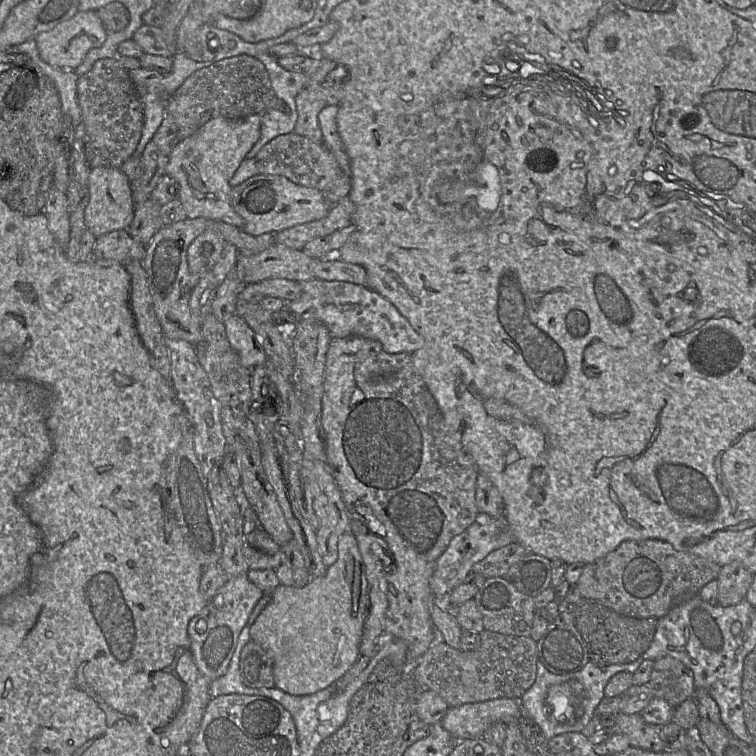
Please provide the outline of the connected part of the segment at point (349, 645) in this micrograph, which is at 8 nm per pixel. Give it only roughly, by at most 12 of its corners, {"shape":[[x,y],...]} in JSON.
{"shape":[[356,539],[250,628],[275,687],[308,695],[360,656],[369,606]]}

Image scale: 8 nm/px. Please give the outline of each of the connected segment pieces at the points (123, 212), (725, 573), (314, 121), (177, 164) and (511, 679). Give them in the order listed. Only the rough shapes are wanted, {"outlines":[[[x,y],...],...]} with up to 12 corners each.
{"outlines":[[[118,168],[89,174],[86,228],[97,238],[128,229],[134,203]],[[739,562],[721,566],[717,604],[745,599],[753,574]],[[304,87],[296,96],[294,132],[323,143],[318,115],[324,95]],[[258,114],[218,117],[175,145],[165,173],[187,218],[243,228],[229,181]],[[484,629],[468,652],[437,640],[414,679],[449,708],[520,700],[537,643]]]}

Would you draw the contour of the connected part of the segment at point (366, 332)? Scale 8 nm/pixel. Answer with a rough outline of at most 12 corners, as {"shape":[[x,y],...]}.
{"shape":[[345,281],[300,282],[286,302],[332,338],[359,336],[390,354],[424,345],[378,292]]}

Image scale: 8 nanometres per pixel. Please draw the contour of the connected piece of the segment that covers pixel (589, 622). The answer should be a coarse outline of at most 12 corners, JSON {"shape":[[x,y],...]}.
{"shape":[[581,597],[575,626],[589,660],[629,664],[650,647],[655,618]]}

